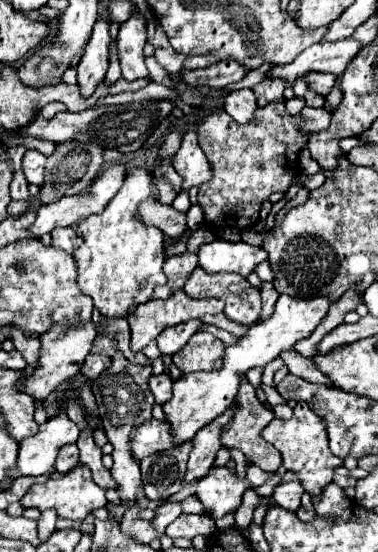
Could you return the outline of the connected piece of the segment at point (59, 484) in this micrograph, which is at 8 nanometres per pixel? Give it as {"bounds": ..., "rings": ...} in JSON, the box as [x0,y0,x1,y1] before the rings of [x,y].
{"bounds":[21,465,107,521],"rings":[[[77,465],[75,469],[71,469],[69,473],[61,475],[59,479],[47,479],[41,485],[37,485],[37,483],[31,485],[29,491],[21,499],[21,505],[23,507],[37,507],[41,511],[45,511],[45,509],[51,507],[51,509],[55,509],[59,513],[59,517],[83,521],[91,511],[95,511],[99,507],[105,507],[107,505],[107,499],[105,499],[103,489],[93,481],[89,467]]]}

